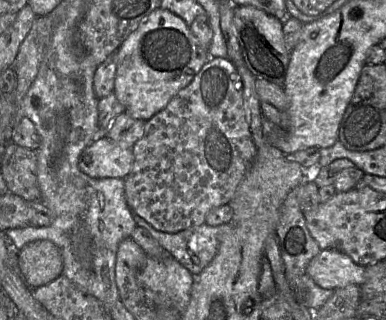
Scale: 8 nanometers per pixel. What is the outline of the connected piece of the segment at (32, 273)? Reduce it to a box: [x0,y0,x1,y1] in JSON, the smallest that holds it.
[18,240,62,288]

